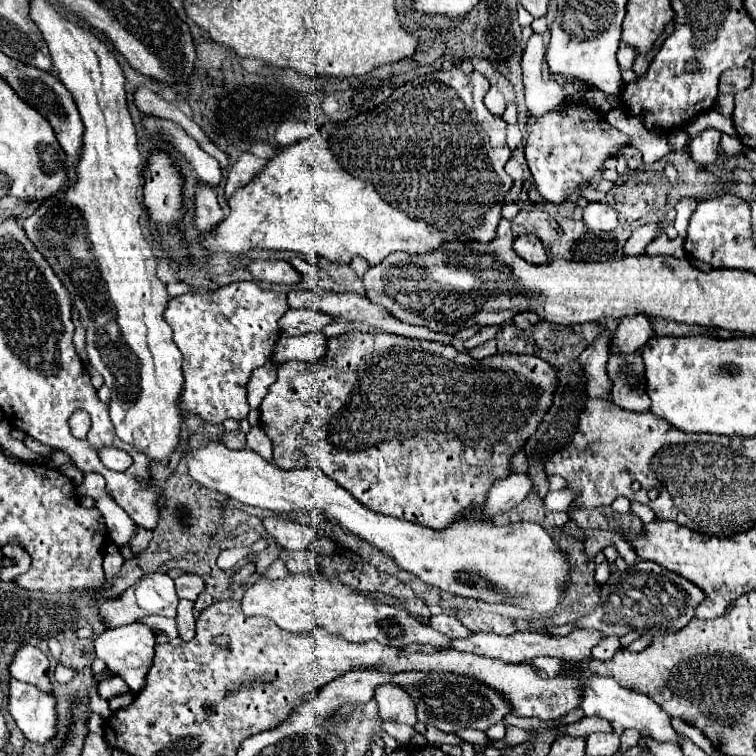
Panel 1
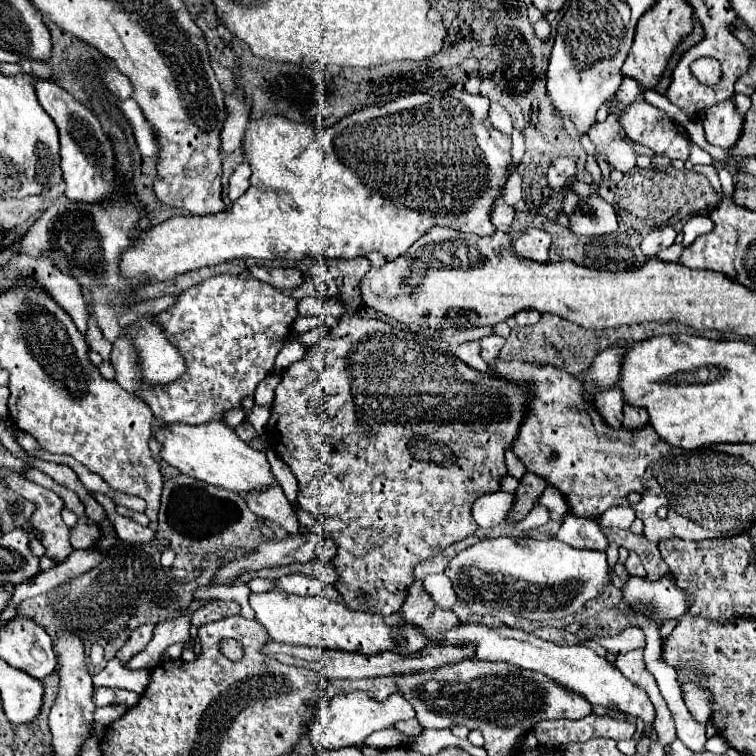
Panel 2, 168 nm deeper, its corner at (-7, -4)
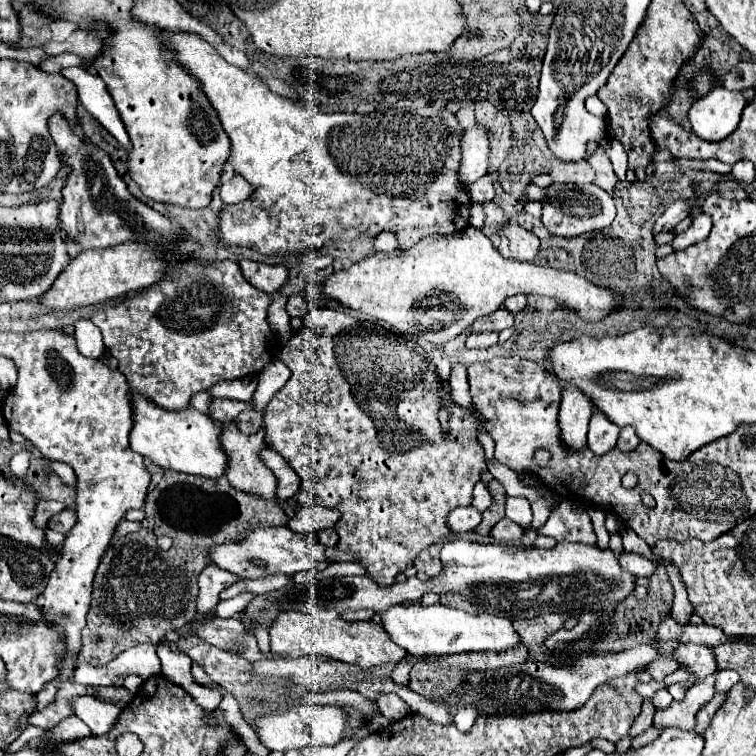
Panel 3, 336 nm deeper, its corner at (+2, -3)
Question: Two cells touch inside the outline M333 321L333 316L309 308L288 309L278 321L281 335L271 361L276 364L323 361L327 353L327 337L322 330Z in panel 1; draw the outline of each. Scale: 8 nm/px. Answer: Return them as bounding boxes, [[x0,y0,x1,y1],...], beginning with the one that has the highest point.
[[278,308,335,337],[271,331,327,364]]

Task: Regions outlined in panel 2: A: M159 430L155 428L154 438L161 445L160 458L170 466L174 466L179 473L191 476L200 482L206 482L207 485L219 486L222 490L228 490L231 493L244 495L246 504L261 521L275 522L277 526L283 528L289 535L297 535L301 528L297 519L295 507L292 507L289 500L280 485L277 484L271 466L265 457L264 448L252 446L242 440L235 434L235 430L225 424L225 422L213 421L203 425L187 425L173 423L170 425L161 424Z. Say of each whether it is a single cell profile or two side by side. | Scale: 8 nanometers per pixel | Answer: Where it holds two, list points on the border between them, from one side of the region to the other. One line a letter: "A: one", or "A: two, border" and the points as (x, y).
A: two, border (277, 485), (273, 484), (263, 492), (250, 492), (244, 495)

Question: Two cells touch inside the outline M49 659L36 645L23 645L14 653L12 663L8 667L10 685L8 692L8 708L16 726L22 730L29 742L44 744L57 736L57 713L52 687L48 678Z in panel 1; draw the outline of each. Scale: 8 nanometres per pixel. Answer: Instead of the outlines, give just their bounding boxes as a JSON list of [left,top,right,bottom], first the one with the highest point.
[[8,645,52,692],[8,677,57,744]]

